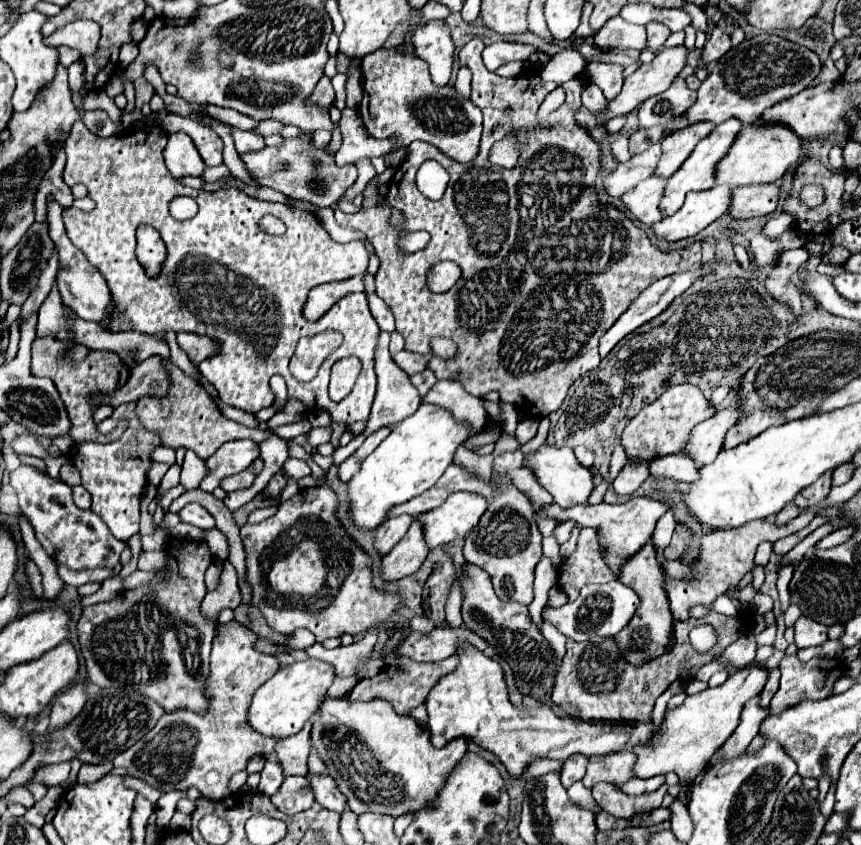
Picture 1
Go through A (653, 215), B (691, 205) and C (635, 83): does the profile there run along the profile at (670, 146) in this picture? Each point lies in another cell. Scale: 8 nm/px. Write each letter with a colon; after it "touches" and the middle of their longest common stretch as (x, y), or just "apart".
A: touches (660, 176)
B: apart
C: apart

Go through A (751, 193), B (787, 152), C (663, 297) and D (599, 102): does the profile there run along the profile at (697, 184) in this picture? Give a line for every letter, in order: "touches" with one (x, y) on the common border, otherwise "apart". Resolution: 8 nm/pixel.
A: apart
B: touches (724, 154)
C: apart
D: apart

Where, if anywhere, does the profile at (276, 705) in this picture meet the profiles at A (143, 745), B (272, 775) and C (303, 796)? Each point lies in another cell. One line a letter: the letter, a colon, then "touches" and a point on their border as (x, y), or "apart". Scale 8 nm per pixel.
A: touches (248, 708)
B: apart
C: apart

